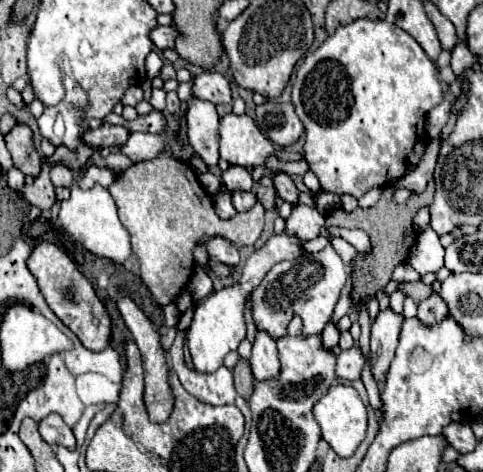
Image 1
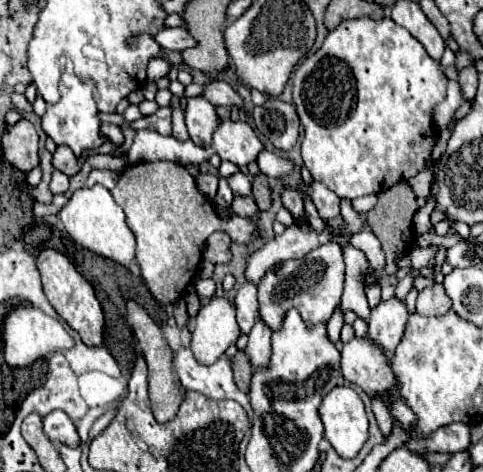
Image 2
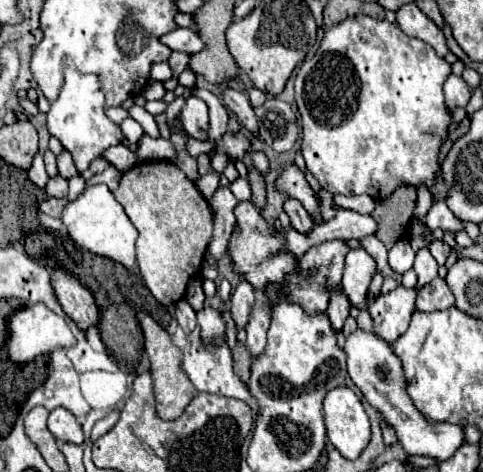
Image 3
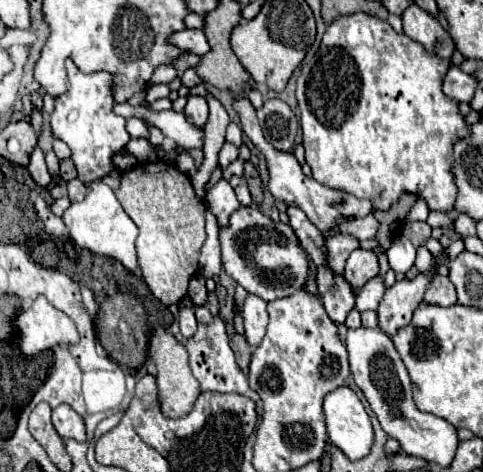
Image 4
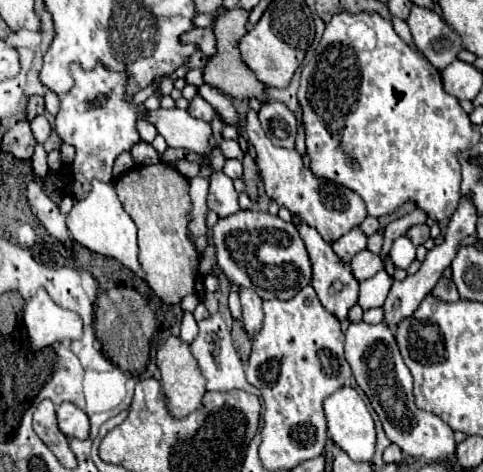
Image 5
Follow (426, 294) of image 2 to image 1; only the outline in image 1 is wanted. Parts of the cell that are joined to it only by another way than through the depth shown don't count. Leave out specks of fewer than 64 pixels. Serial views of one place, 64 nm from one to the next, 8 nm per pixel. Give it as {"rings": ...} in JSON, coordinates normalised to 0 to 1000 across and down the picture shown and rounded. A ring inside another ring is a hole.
{"rings":[[[894,623],[878,640],[865,644],[865,678],[874,686],[907,686],[928,669],[928,653],[907,623]]]}

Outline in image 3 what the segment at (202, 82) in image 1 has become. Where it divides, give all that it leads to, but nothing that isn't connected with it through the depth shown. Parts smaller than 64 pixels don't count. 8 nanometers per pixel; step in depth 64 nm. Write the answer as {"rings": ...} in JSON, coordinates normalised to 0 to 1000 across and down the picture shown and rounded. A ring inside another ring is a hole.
{"rings":[[[460,186],[460,208],[464,208],[464,225],[480,237],[489,237],[493,254],[522,280],[534,280],[534,254],[526,246],[526,233],[518,225],[518,212],[509,199],[480,191],[480,186]]]}

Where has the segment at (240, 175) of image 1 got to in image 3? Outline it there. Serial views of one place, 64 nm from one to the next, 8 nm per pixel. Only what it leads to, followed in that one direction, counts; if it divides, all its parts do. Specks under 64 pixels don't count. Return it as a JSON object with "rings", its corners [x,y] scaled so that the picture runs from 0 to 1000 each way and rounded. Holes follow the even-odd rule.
{"rings":[[[493,373],[480,390],[476,390],[476,403],[480,411],[493,419],[493,424],[518,424],[518,390],[509,377]]]}

